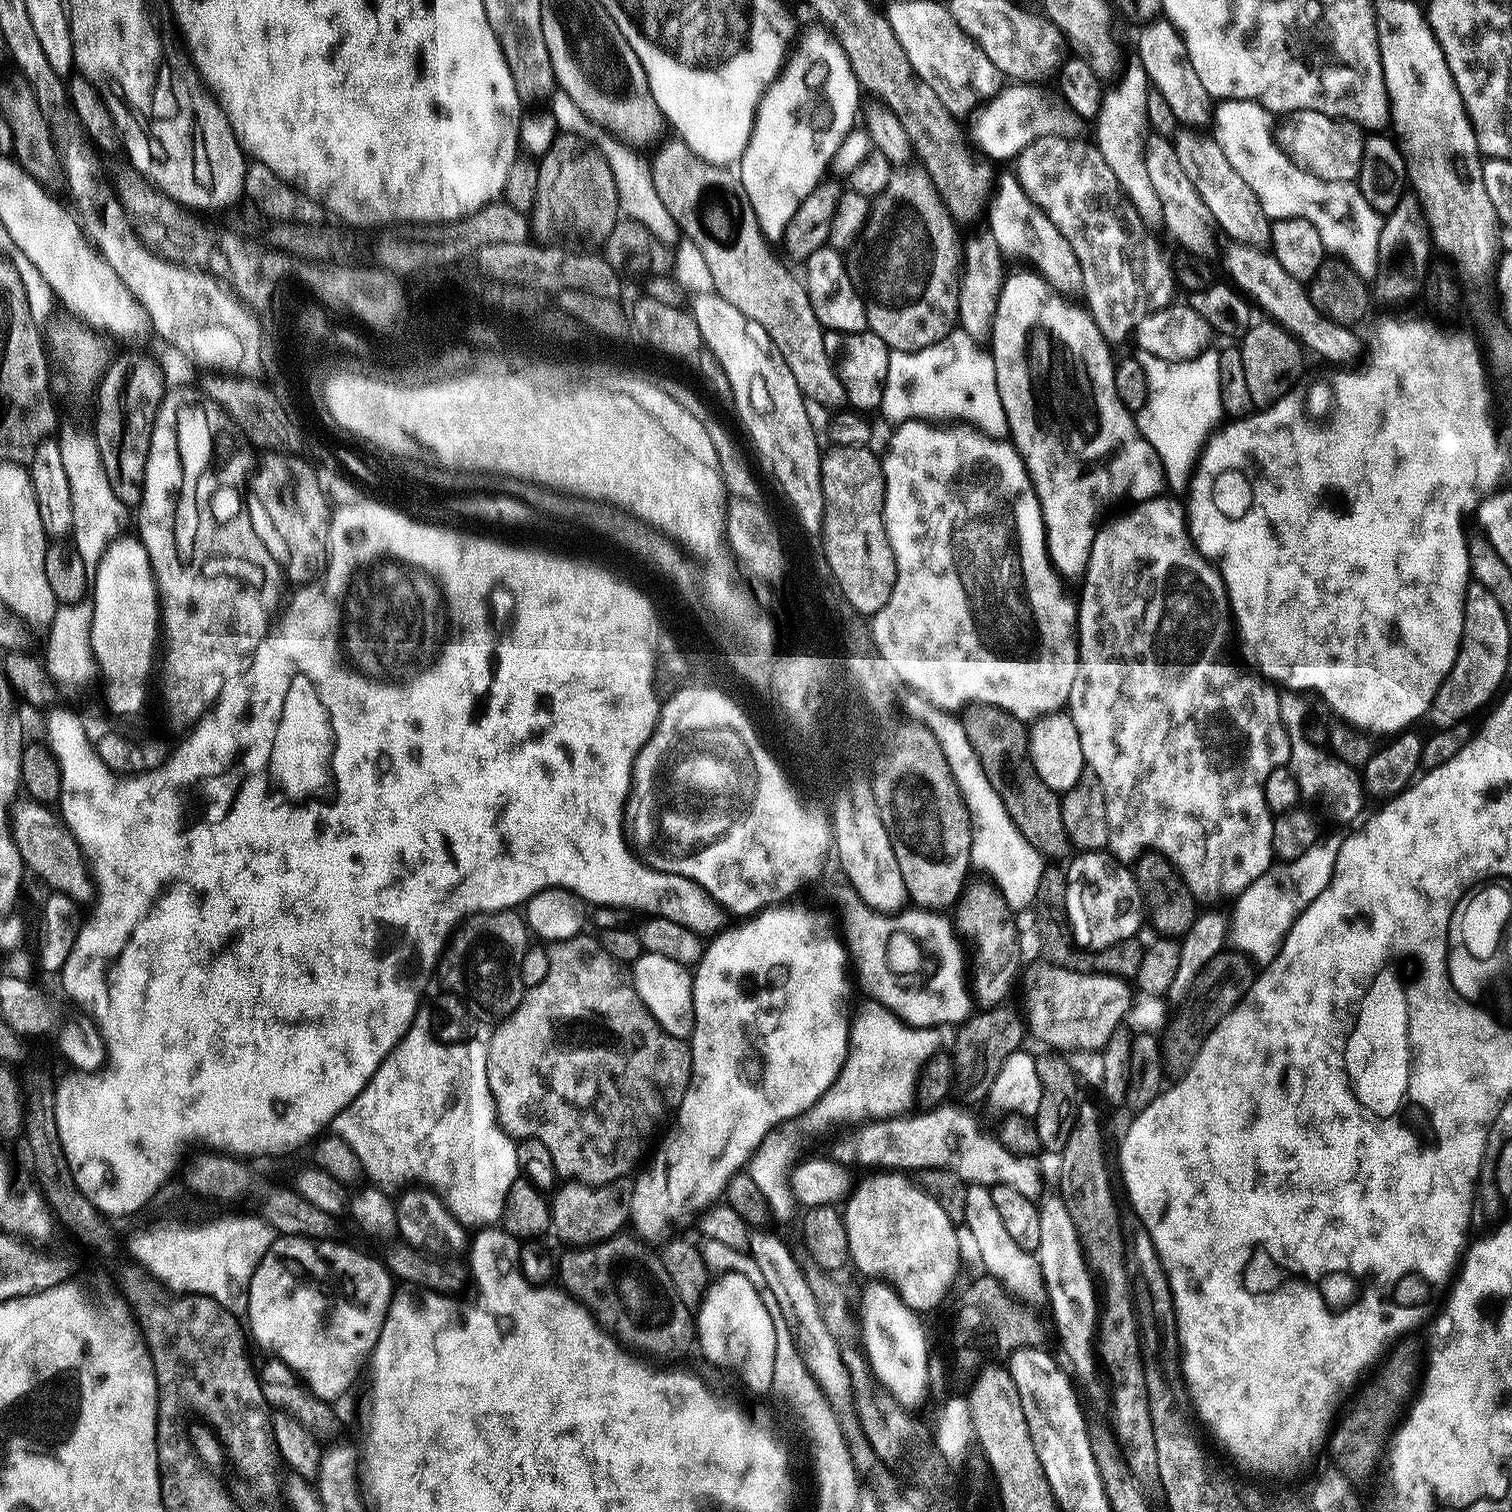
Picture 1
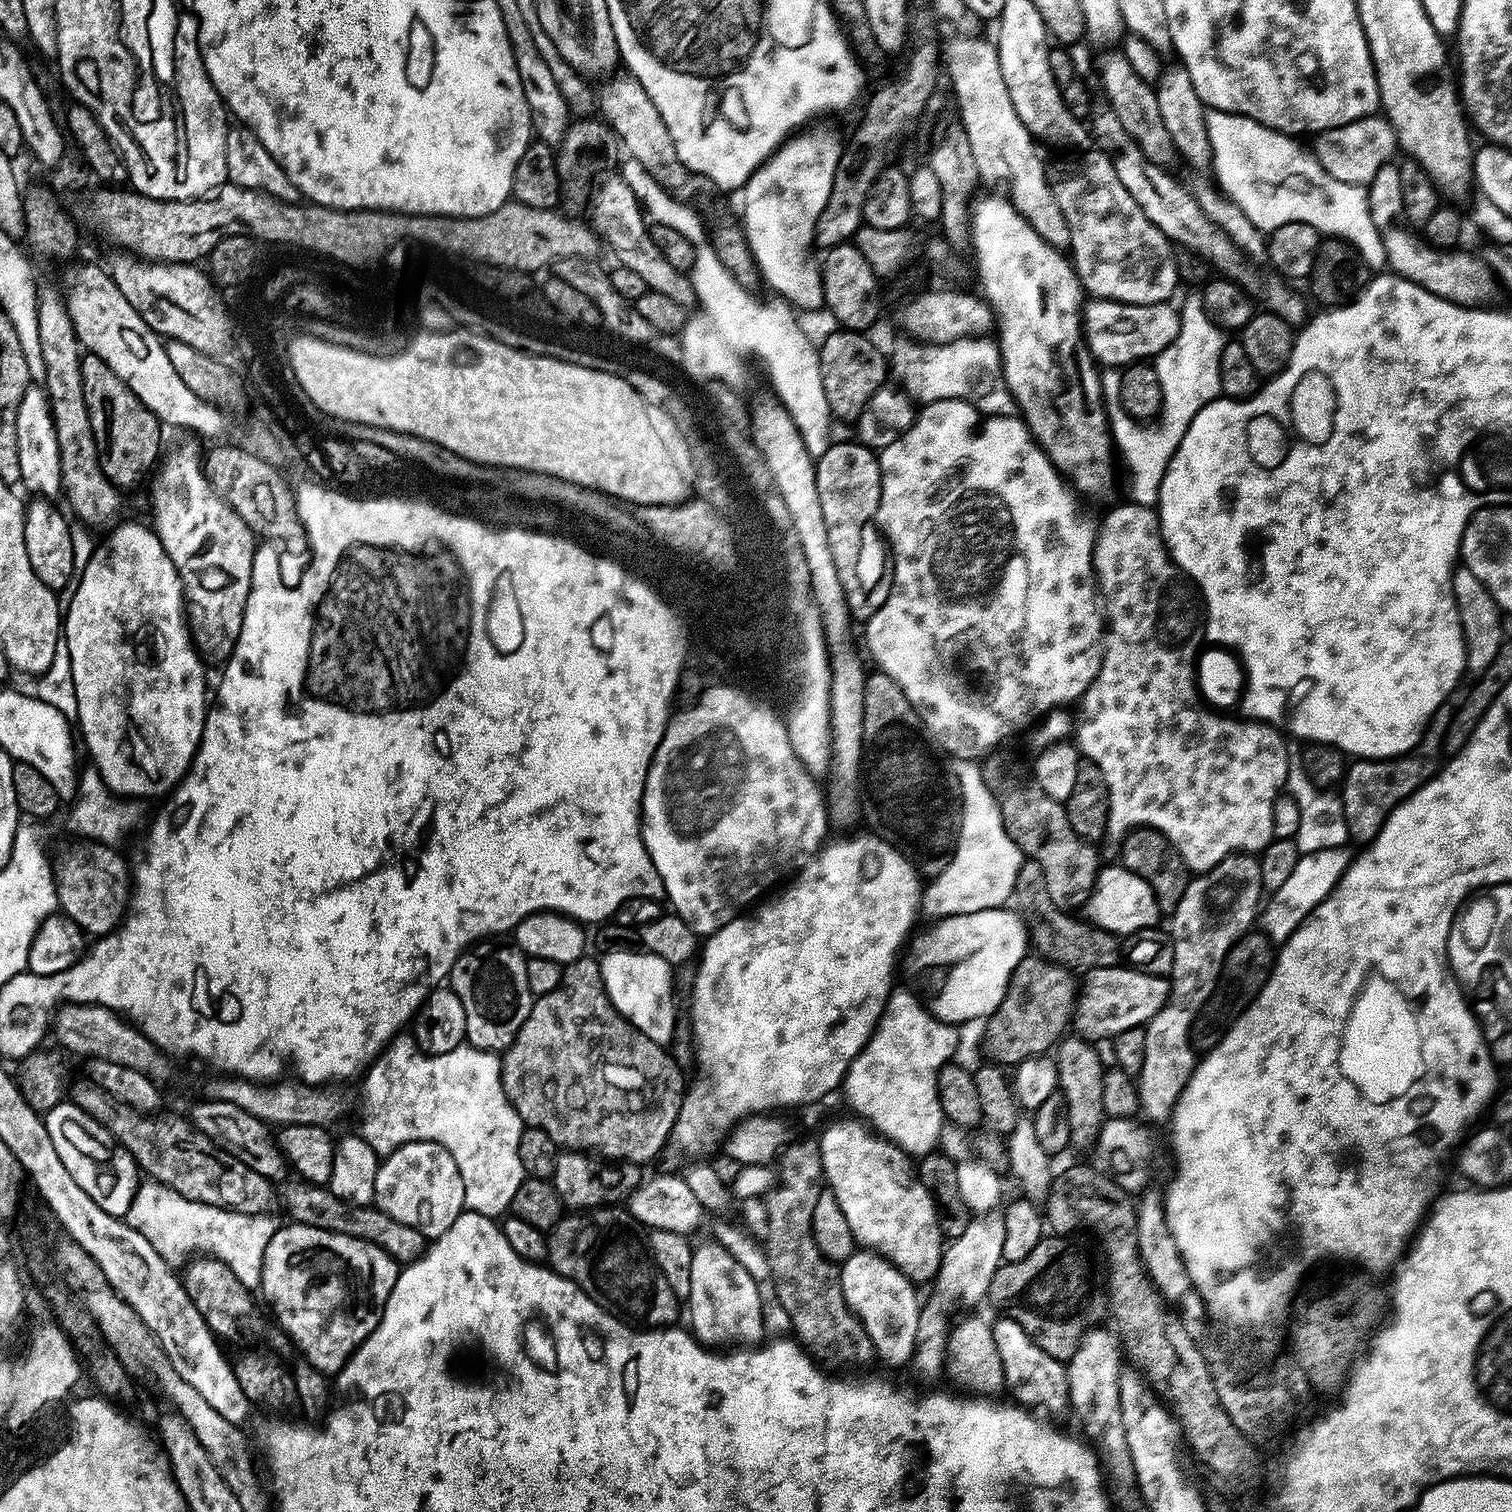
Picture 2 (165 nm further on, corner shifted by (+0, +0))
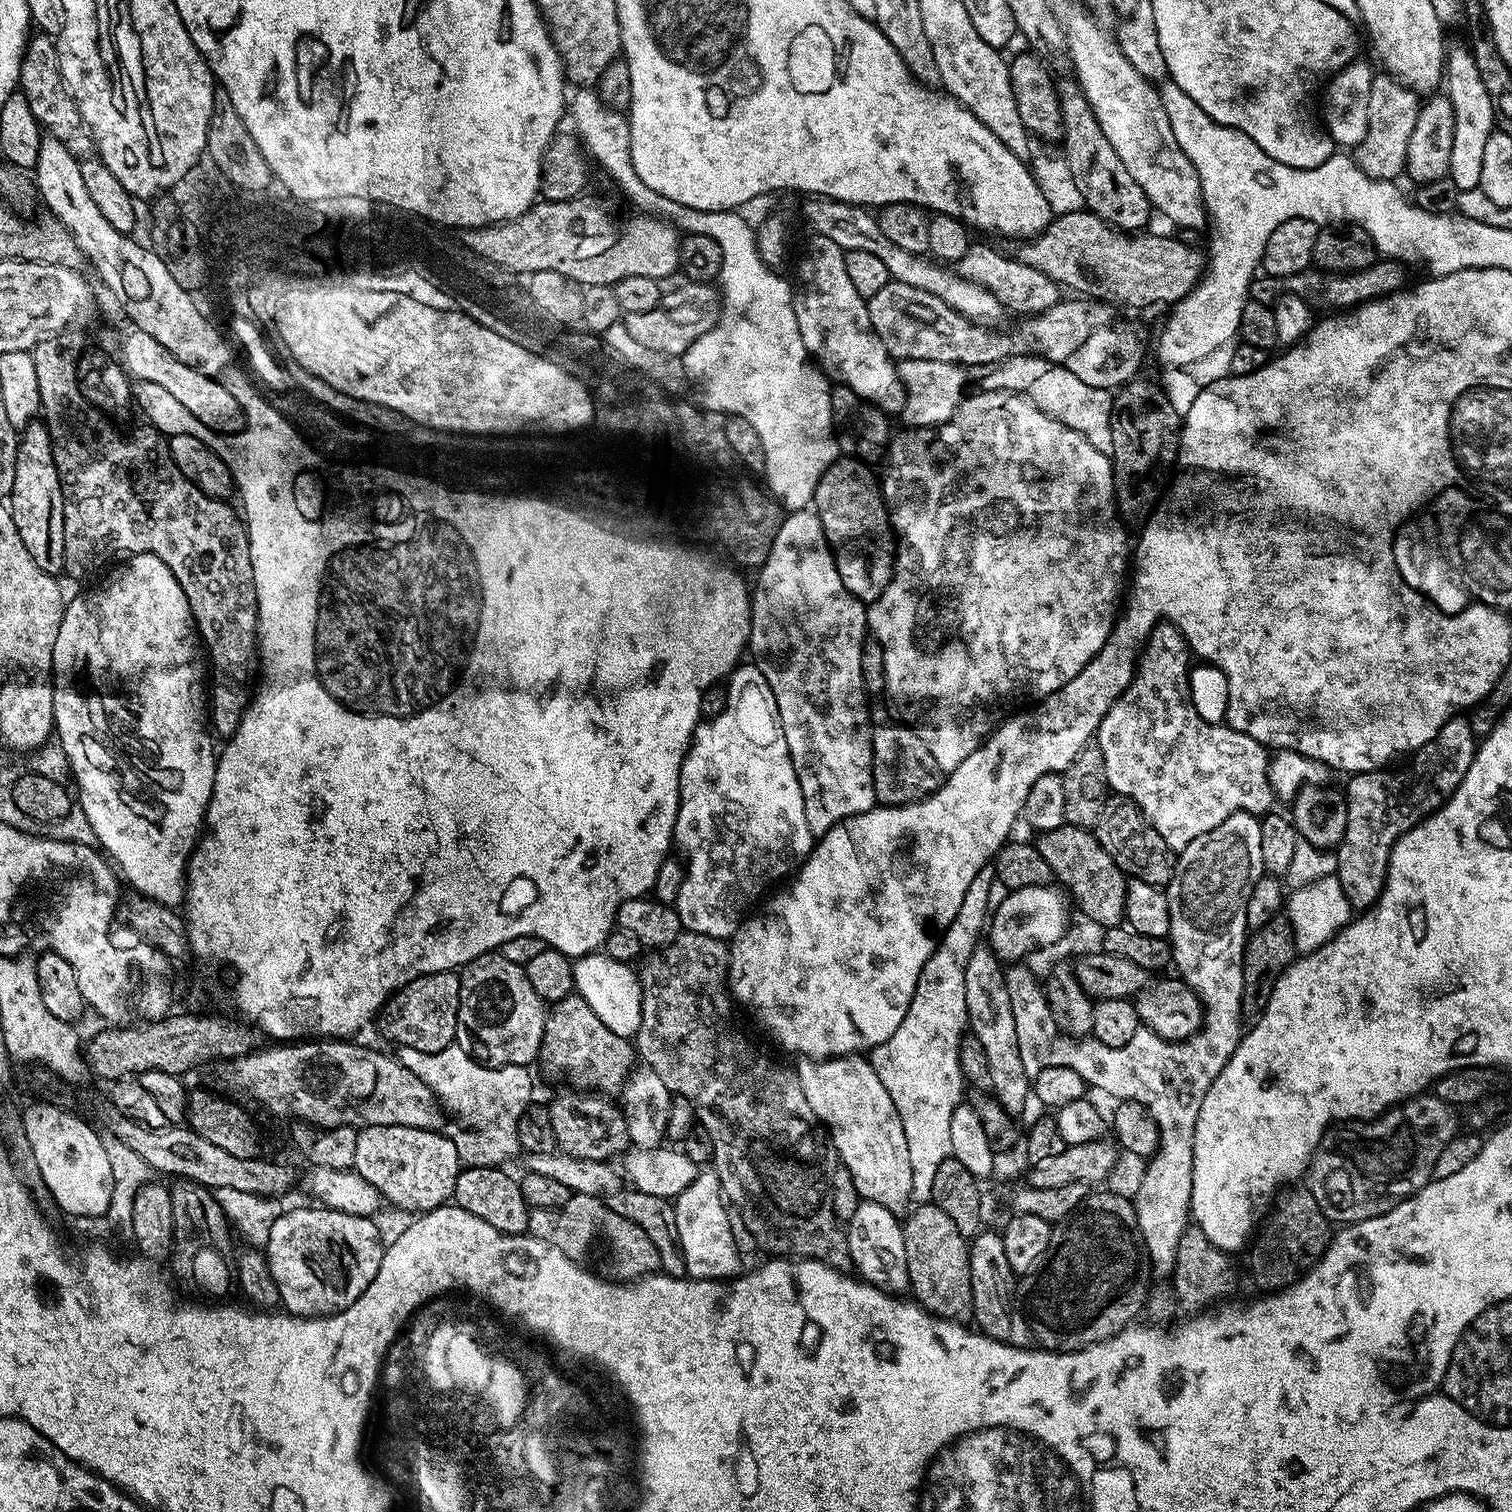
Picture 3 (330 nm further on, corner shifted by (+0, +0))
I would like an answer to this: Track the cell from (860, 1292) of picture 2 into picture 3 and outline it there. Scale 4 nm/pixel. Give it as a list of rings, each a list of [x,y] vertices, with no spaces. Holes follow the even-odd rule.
[[[861,1200],[858,1210],[854,1210],[854,1214],[846,1222],[846,1239],[852,1268],[867,1283],[889,1294],[904,1294],[910,1288],[906,1266],[906,1242],[901,1217],[896,1216],[899,1215],[893,1209],[878,1202]]]

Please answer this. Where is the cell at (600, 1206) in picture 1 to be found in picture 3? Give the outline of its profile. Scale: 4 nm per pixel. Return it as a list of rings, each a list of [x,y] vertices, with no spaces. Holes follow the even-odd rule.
[[[568,1090],[570,1092],[560,1092],[553,1098],[552,1104],[548,1108],[550,1122],[554,1126],[556,1135],[556,1147],[561,1153],[580,1159],[592,1159],[603,1162],[611,1161],[611,1156],[619,1157],[621,1153],[629,1147],[630,1124],[620,1113],[618,1105],[607,1095],[595,1090]]]

